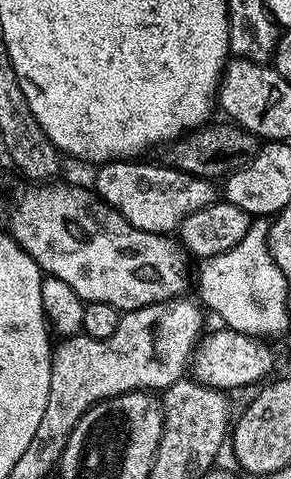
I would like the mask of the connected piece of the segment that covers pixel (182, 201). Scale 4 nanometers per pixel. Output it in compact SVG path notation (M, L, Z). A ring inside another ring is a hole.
M111 161L103 163L97 168L94 175L93 190L97 198L104 202L113 211L118 211L136 229L166 235L167 233L177 232L178 224L182 223L187 216L207 207L215 202L215 184L209 179L202 179L198 175L193 175L187 171L180 171L177 167L158 163L134 163L136 161Z

